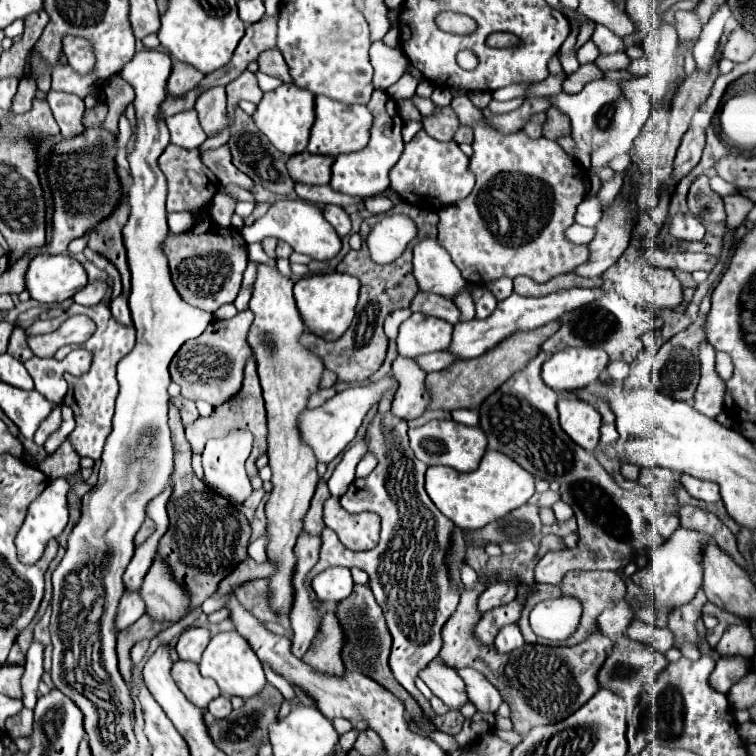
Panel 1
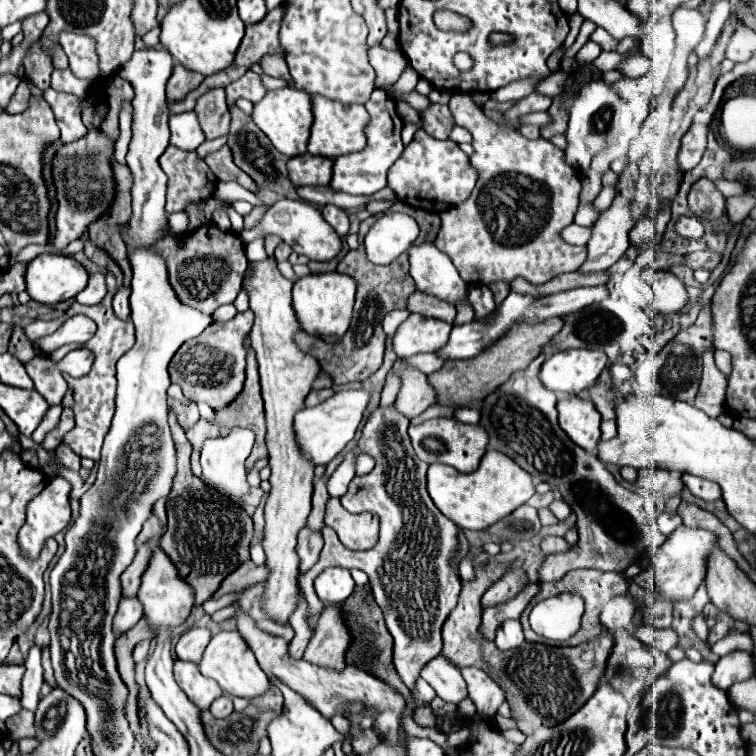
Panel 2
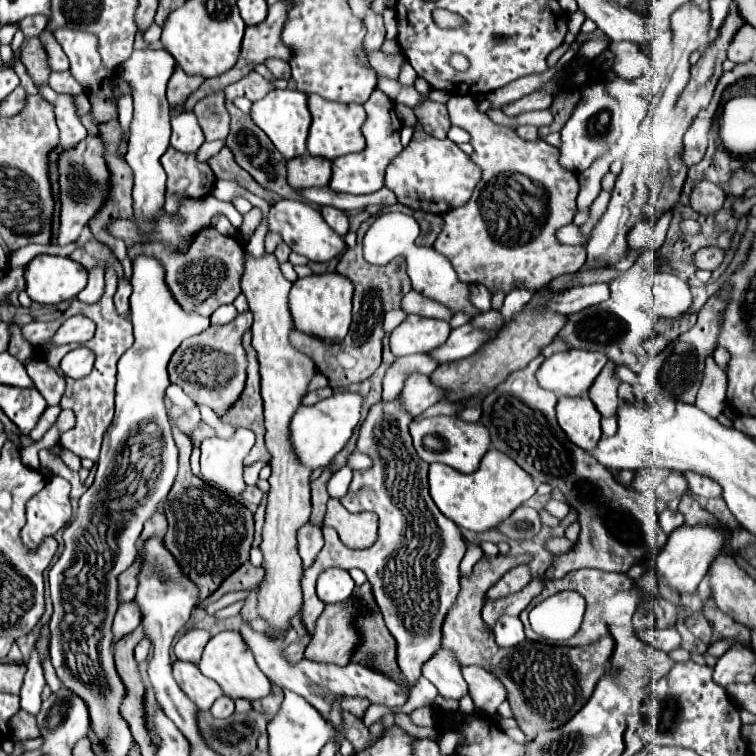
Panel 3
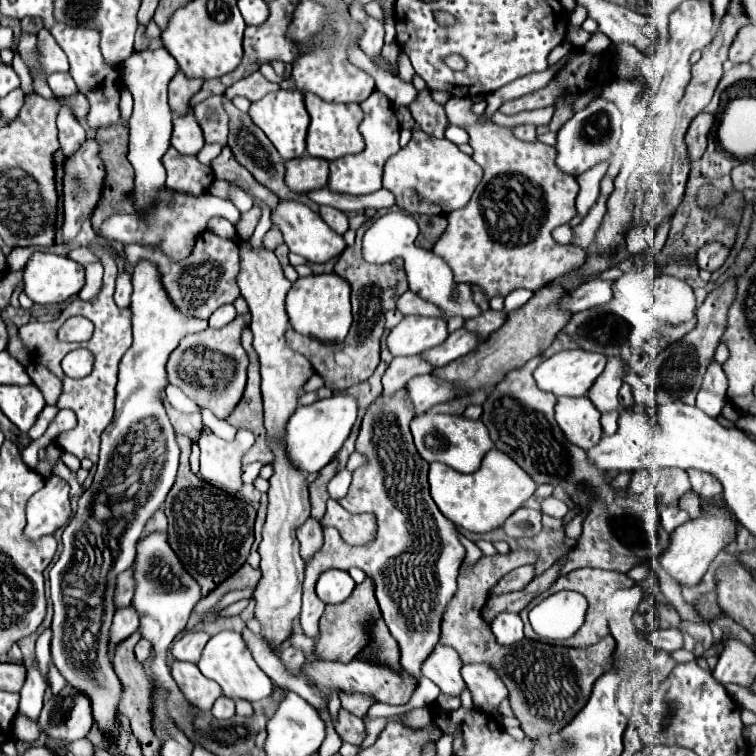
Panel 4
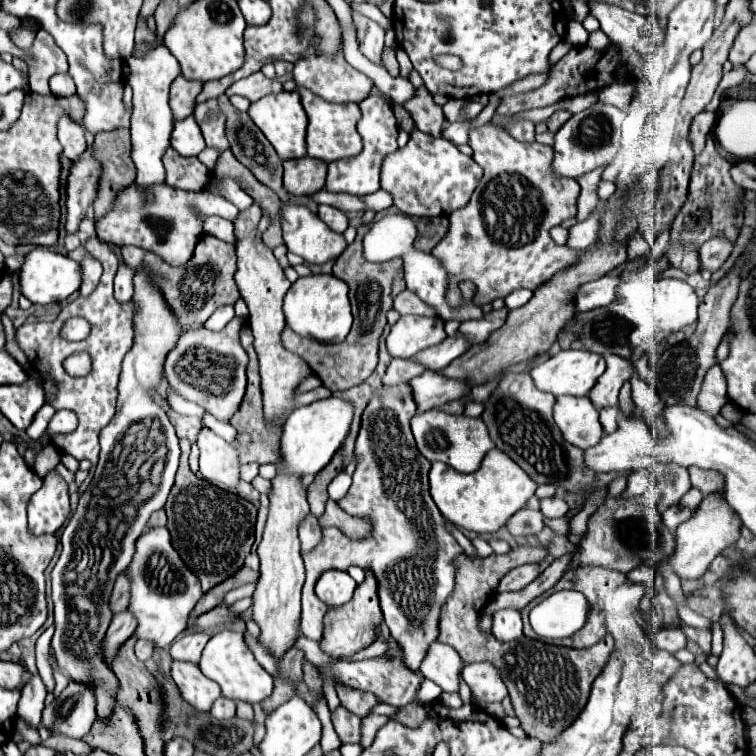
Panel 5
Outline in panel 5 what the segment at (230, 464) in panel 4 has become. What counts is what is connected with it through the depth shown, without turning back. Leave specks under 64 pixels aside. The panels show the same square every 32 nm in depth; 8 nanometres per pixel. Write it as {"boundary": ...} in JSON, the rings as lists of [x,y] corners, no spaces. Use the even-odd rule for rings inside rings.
{"boundary":[[[202,426],[198,432],[200,448],[200,474],[210,484],[232,492],[240,480],[238,452],[224,438],[216,436],[210,428]]]}

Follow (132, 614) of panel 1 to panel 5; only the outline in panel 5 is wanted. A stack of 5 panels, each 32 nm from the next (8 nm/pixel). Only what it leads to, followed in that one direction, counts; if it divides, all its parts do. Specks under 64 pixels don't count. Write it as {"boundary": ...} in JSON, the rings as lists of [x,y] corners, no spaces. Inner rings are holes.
{"boundary":[[[122,612],[120,616],[114,616],[106,636],[102,640],[102,660],[106,662],[108,668],[112,668],[114,658],[118,656],[120,646],[134,634],[136,630],[136,618],[130,612]]]}

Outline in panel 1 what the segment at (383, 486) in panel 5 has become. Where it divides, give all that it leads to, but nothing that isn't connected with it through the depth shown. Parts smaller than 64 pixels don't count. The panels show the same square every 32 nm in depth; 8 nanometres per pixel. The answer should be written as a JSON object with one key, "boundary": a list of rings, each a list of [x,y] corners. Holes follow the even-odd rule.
{"boundary":[[[376,412],[374,420],[366,428],[364,440],[368,444],[368,452],[372,452],[378,458],[378,466],[366,478],[356,478],[348,486],[348,492],[340,498],[342,508],[348,512],[370,510],[380,516],[382,536],[378,546],[366,552],[352,552],[338,540],[334,530],[324,528],[320,560],[308,572],[306,582],[313,605],[317,606],[319,600],[310,582],[322,570],[330,566],[346,566],[346,568],[360,568],[370,576],[370,588],[384,612],[388,630],[394,638],[390,668],[396,680],[416,698],[420,708],[428,712],[428,716],[432,718],[434,726],[440,732],[454,735],[462,730],[464,716],[458,710],[438,716],[432,710],[430,702],[426,698],[420,698],[420,692],[414,686],[418,672],[438,656],[442,648],[440,630],[450,618],[450,614],[456,610],[456,604],[460,600],[458,584],[450,576],[444,560],[452,546],[454,524],[448,518],[444,518],[444,514],[440,514],[440,510],[428,498],[424,490],[424,474],[428,466],[424,466],[414,456],[406,430],[408,430],[406,420],[400,420],[392,412],[386,414]]]}

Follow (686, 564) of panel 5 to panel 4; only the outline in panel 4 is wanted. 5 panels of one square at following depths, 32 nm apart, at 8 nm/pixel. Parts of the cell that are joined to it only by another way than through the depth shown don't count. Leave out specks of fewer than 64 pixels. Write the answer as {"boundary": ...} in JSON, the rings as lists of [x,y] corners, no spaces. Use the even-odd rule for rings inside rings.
{"boundary":[[[704,502],[702,516],[684,522],[680,528],[672,532],[672,544],[664,554],[672,558],[660,558],[662,568],[666,568],[680,584],[698,584],[706,574],[710,562],[718,556],[718,552],[736,540],[736,526],[738,522],[732,518],[732,514],[726,508]]]}

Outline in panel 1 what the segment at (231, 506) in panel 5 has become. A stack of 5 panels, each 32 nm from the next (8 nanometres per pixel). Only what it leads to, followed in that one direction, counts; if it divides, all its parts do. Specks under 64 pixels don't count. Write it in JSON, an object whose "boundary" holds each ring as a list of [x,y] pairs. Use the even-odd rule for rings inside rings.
{"boundary":[[[170,404],[170,430],[176,452],[176,472],[172,474],[172,496],[168,500],[168,518],[170,528],[160,538],[158,554],[168,560],[176,580],[186,584],[192,594],[190,610],[198,608],[206,598],[210,598],[218,584],[242,562],[248,558],[248,542],[252,536],[252,528],[248,518],[218,492],[208,488],[200,478],[194,476],[190,458],[192,450],[188,440],[184,438],[184,426],[180,422],[180,414],[176,406]]]}

